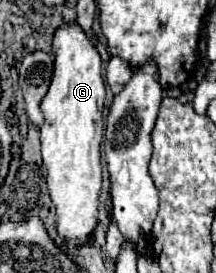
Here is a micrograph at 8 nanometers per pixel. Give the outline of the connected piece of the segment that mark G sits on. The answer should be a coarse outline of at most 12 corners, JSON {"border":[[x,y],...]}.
{"border":[[78,22],[52,38],[42,100],[46,184],[58,232],[96,226],[106,86]]}

